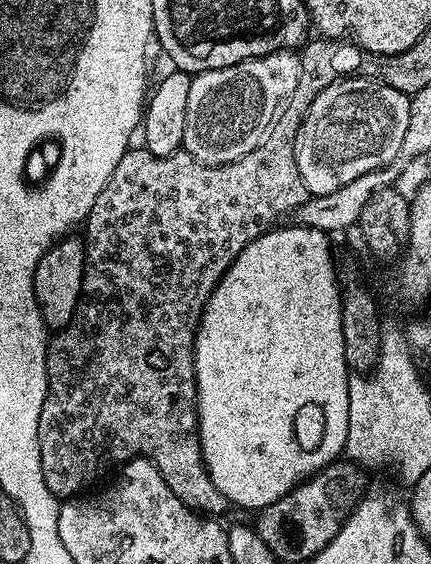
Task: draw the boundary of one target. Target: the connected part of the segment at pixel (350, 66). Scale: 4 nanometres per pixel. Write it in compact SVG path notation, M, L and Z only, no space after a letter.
M315 36L302 47L301 50L301 76L297 80L297 88L287 98L282 110L275 116L275 122L263 143L253 152L249 152L241 160L230 162L224 166L207 166L204 162L198 162L192 154L180 152L170 154L162 158L153 156L145 148L128 148L125 156L117 168L113 168L113 176L109 176L109 184L101 188L97 200L93 200L93 208L87 213L85 229L85 253L83 255L83 293L75 309L77 320L70 326L64 326L62 330L52 333L47 344L47 395L41 408L41 420L39 421L39 451L41 452L41 468L45 472L45 484L49 484L49 492L53 492L60 499L67 500L78 490L86 488L90 482L95 482L110 466L118 467L129 458L140 456L150 458L151 463L163 474L165 484L196 514L204 516L220 516L229 509L227 498L217 492L217 484L209 476L205 468L205 460L201 452L201 440L199 439L199 410L195 402L199 399L195 387L195 333L199 331L199 318L203 315L203 309L207 306L207 299L215 290L219 279L237 260L242 252L254 238L261 237L280 221L279 217L286 212L294 212L301 204L308 200L308 192L305 188L305 180L301 180L301 172L297 172L297 160L295 159L294 140L299 131L299 125L303 122L305 112L309 104L329 84L338 82L340 78L349 78L360 73L363 66L364 51L352 42L340 42L338 38L324 38Z

